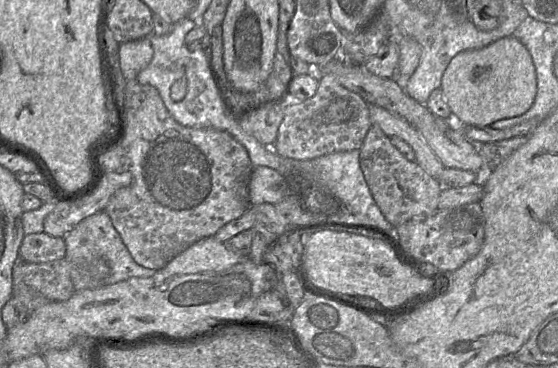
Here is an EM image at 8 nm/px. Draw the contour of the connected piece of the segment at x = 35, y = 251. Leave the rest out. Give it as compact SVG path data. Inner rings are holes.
M45 232L25 235L19 247L19 257L26 263L47 263L63 259L66 245L62 237Z

